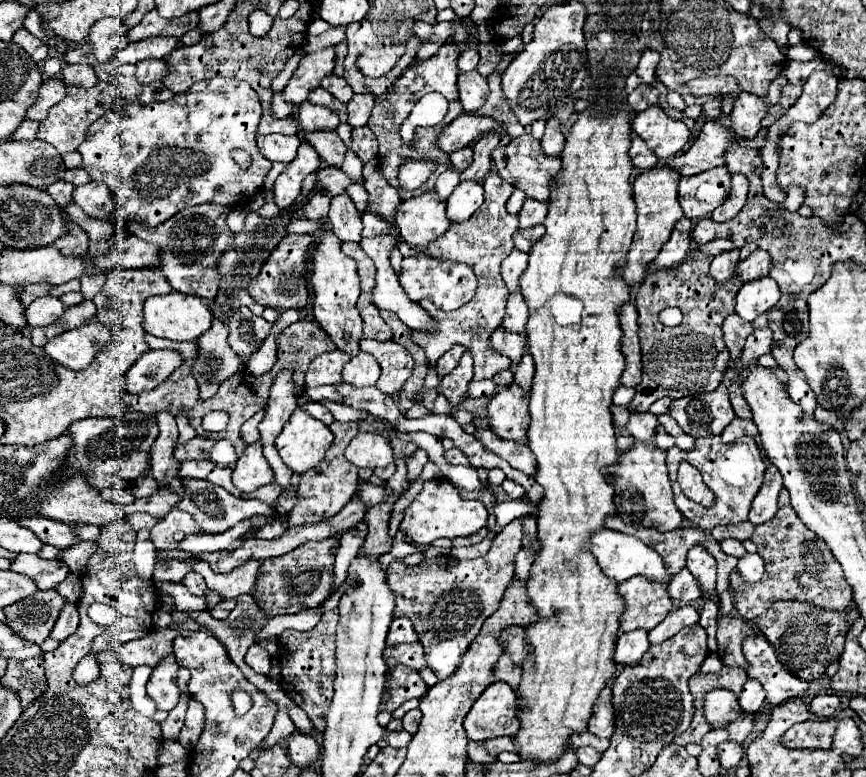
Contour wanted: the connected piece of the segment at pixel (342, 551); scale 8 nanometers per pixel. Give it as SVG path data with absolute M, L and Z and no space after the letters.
M361 520L357 526L347 530L339 538L339 550L337 550L335 568L333 568L333 592L345 582L347 566L351 564L349 560L355 558L355 554L359 552L359 546L363 546L363 542L365 542L365 536L367 536L367 522Z

